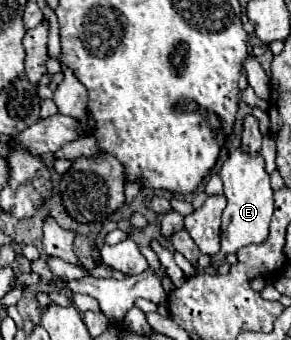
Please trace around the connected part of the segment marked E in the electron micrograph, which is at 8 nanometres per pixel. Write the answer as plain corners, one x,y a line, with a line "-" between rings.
231,152
227,162
219,172
223,180
223,196
227,200
223,220
221,220
221,248
217,254
209,256
211,266
219,268
225,262
227,254
237,254
243,246
261,244
269,236
269,220
271,220
271,204
273,204
273,190
269,184
269,174
265,172
265,162
259,154
247,156
245,152

